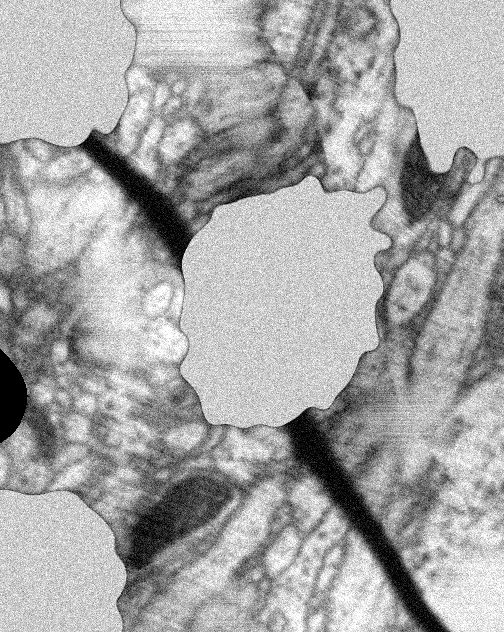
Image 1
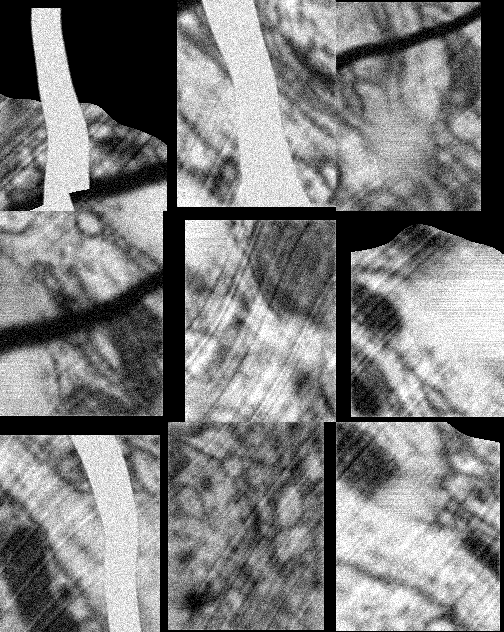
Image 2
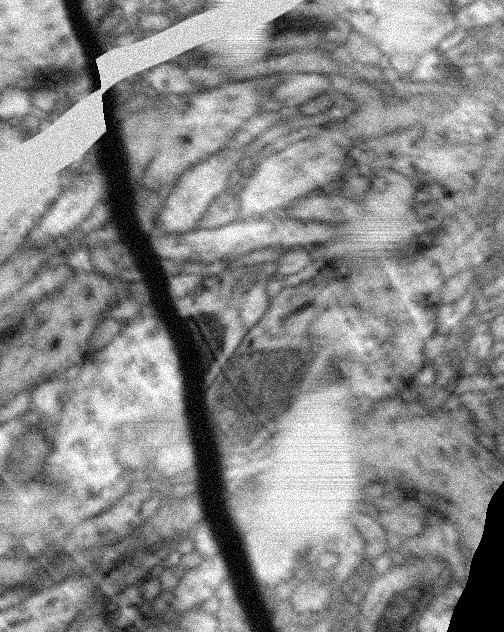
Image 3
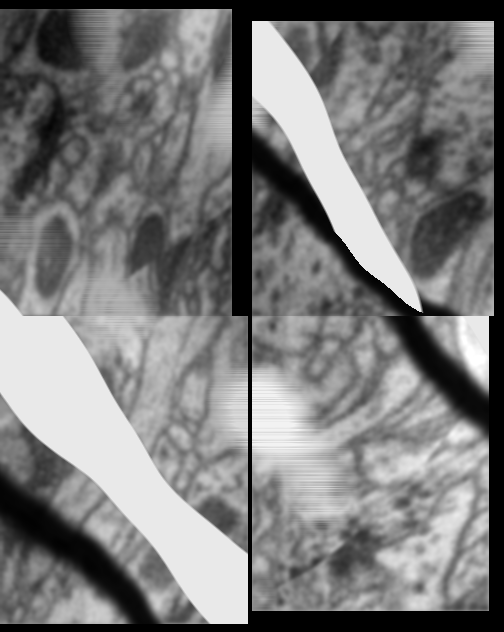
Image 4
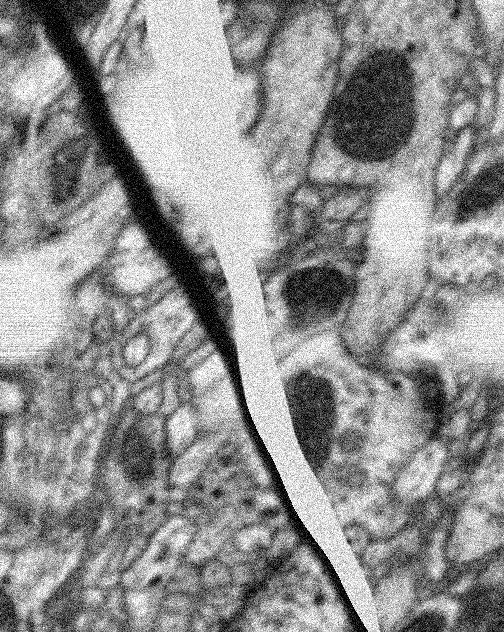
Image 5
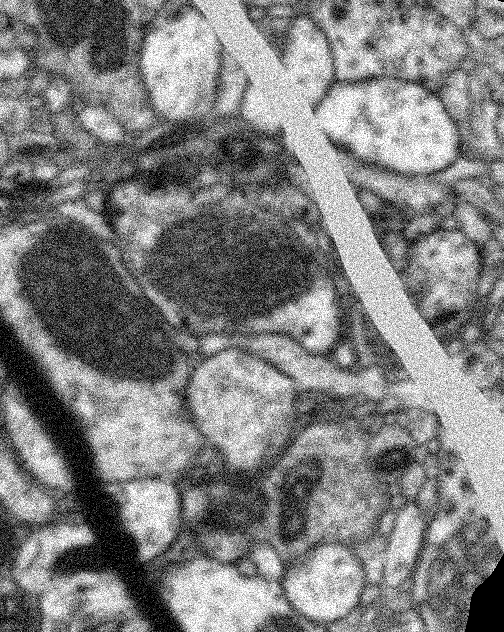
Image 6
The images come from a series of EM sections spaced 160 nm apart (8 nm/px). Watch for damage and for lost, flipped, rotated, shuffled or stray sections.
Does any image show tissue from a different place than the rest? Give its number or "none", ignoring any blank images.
6

